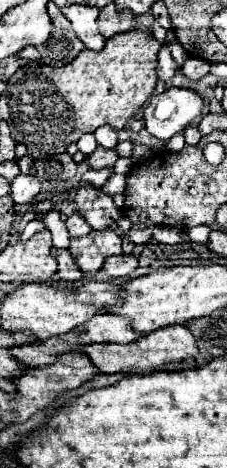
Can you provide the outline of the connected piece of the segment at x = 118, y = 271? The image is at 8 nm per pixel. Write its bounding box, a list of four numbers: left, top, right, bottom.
[102,256,138,278]

